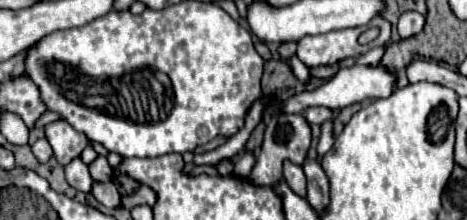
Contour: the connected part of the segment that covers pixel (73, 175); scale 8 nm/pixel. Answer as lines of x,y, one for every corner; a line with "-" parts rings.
75,159
69,165
65,165
65,177
73,189
83,191
83,193
91,193
93,179
89,175
89,167
81,159

